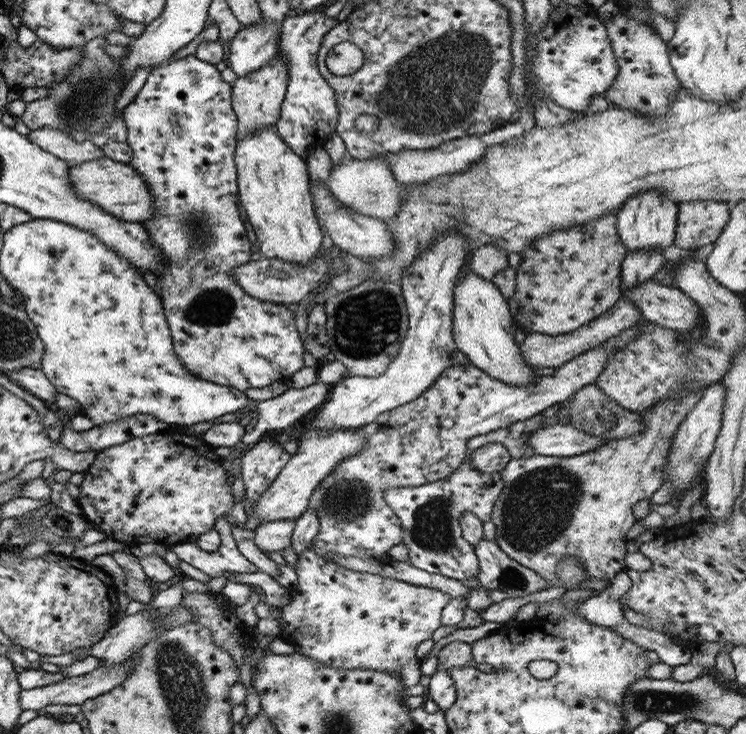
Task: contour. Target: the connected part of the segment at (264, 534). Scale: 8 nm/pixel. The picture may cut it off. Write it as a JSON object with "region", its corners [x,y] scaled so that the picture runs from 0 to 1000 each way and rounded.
{"region":[[[369,708],[340,717],[342,729],[339,741],[342,747],[358,755],[358,752],[383,752],[390,741],[390,726],[395,710]]]}

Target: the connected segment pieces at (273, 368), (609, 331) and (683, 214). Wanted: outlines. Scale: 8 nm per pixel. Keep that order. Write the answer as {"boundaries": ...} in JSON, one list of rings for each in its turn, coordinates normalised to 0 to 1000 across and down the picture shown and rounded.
{"boundaries":[[[[259,74],[240,79],[232,86],[216,87],[213,91],[204,93],[189,121],[174,140],[164,147],[162,161],[170,176],[170,185],[166,193],[177,204],[176,218],[172,223],[192,241],[201,264],[206,268],[206,278],[204,281],[209,285],[209,294],[198,302],[193,301],[186,305],[194,309],[201,327],[217,342],[217,349],[220,349],[218,357],[224,356],[224,362],[218,362],[218,371],[209,380],[210,388],[214,391],[217,422],[232,466],[235,485],[240,488],[240,493],[245,496],[245,501],[253,510],[275,516],[277,520],[286,520],[286,523],[295,523],[296,526],[312,527],[327,533],[331,529],[358,526],[365,520],[371,520],[371,518],[386,519],[389,512],[406,499],[408,477],[394,441],[394,425],[382,422],[383,420],[379,414],[349,410],[328,401],[328,395],[323,390],[318,390],[312,384],[312,376],[310,376],[310,366],[312,364],[326,361],[335,354],[335,332],[328,319],[328,308],[326,308],[326,302],[320,297],[320,289],[318,289],[318,281],[315,281],[318,274],[318,251],[312,210],[316,199],[318,161],[312,155],[308,136],[310,119],[298,109],[288,90],[267,82]]],[[[830,405],[822,417],[816,418],[816,422],[804,428],[799,433],[795,433],[786,444],[779,444],[772,450],[761,452],[753,456],[731,456],[728,454],[706,454],[701,465],[694,470],[696,484],[698,489],[717,501],[747,501],[756,493],[771,488],[779,480],[790,477],[812,462],[827,458],[830,452],[853,444],[861,437],[861,431],[857,428],[857,421],[846,413],[846,410],[838,407],[838,405]]],[[[964,275],[910,278],[902,334],[918,343],[949,338],[975,305],[975,281]]]]}

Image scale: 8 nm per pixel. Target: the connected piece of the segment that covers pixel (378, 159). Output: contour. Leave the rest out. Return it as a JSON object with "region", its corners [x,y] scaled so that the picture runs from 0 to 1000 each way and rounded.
{"region":[[[511,211],[495,217],[457,217],[457,221],[444,226],[437,251],[442,264],[458,281],[508,301],[519,300],[532,289],[532,281],[538,275],[538,262],[540,262],[540,253],[532,253],[527,237],[519,229],[519,221]]]}

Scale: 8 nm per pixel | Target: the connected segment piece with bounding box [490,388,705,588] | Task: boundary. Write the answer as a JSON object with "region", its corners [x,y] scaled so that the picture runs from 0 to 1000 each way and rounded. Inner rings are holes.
{"region":[[[945,529],[913,534],[905,545],[881,548],[875,556],[858,563],[862,586],[857,591],[810,601],[792,616],[772,623],[747,624],[737,621],[704,621],[684,624],[670,642],[674,665],[664,678],[657,710],[664,717],[662,740],[698,771],[720,781],[733,801],[747,796],[747,767],[765,756],[782,767],[787,787],[819,790],[830,778],[838,777],[835,760],[839,755],[838,728],[851,711],[847,689],[870,680],[889,657],[889,635],[901,606],[897,599],[905,591],[918,564],[934,549]]]}

